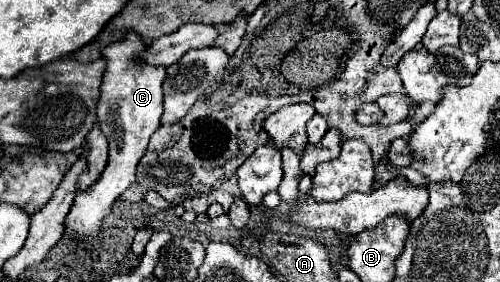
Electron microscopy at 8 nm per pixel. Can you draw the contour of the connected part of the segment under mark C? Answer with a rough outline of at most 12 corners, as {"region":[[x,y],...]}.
{"region":[[139,35],[101,51],[101,179],[77,191],[65,227],[97,235],[161,127],[167,67],[137,63]]}

